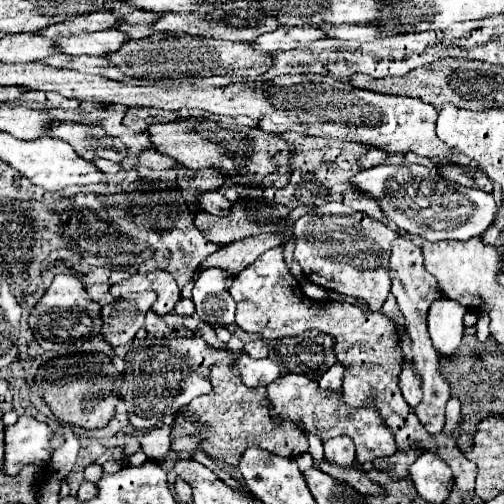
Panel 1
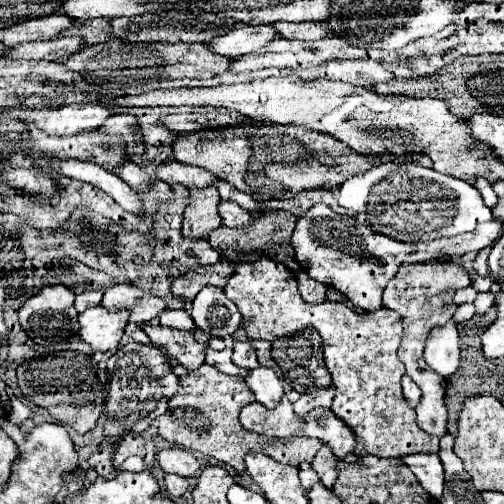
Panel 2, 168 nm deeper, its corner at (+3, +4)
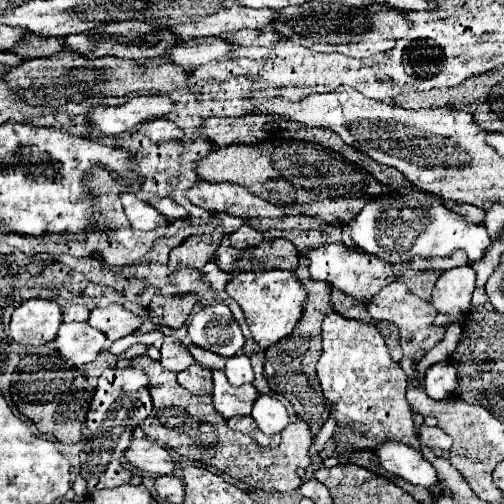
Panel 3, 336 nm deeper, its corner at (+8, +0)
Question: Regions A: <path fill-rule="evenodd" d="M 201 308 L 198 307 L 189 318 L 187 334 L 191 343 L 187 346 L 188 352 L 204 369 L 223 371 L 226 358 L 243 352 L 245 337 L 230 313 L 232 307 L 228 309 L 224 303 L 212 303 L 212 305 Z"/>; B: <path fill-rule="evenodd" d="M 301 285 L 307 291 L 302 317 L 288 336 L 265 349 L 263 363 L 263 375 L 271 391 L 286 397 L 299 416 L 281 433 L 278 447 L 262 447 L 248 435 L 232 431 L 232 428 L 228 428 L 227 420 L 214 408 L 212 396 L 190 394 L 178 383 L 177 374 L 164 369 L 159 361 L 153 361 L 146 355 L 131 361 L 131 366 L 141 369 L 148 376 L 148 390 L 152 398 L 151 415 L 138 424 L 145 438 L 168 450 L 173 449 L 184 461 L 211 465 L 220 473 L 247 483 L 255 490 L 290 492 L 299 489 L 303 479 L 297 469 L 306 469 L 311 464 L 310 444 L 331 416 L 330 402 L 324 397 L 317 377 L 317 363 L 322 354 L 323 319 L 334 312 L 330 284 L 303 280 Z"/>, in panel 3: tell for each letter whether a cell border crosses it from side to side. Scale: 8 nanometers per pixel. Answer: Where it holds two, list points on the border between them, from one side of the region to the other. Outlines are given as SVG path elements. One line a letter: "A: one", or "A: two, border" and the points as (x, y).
A: two, border (191, 343), (208, 350), (225, 358)
B: two, border (298, 417), (306, 423), (312, 440)

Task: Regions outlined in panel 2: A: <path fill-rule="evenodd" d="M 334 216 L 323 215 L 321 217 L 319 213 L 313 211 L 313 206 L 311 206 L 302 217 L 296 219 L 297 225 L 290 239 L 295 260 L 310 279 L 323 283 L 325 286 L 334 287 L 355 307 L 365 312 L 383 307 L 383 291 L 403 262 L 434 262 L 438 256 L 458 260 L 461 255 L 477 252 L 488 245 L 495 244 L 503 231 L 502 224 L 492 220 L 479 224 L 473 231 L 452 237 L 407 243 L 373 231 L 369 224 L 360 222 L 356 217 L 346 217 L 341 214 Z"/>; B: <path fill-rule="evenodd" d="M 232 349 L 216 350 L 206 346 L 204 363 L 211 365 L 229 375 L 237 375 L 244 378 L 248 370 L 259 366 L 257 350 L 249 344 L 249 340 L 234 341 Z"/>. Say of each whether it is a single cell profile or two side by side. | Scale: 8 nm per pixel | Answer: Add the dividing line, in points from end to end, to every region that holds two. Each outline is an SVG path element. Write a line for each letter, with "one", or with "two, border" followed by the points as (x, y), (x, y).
A: one
B: two, border (232, 349), (231, 359), (238, 366), (247, 370)

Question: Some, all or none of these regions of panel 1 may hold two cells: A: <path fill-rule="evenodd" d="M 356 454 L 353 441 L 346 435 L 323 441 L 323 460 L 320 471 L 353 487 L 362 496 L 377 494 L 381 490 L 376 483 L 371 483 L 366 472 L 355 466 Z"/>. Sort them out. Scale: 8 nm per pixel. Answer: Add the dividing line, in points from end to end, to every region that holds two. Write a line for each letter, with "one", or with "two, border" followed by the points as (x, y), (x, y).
A: two, border (323, 460), (340, 466), (353, 464)

